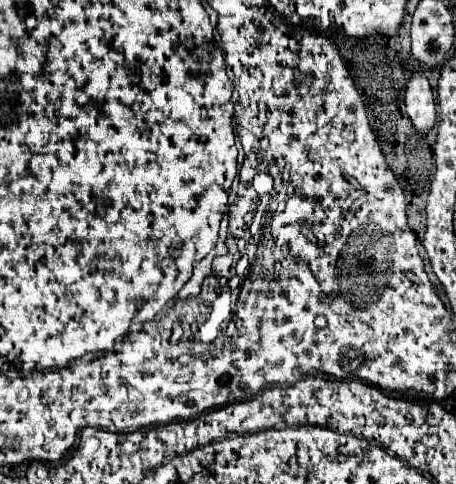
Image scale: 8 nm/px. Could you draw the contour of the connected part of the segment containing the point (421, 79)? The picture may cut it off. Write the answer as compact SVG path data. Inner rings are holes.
M413 72L411 80L407 82L405 90L405 106L407 114L413 122L413 126L425 134L427 130L433 128L437 116L435 116L435 100L433 92L429 86L429 80L425 78L423 72Z

